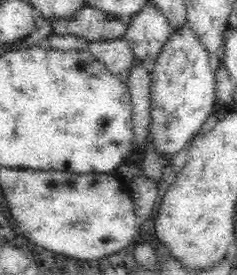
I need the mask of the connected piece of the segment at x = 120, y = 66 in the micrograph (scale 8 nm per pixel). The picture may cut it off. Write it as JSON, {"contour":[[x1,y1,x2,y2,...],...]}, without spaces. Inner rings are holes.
{"contour":[[101,38,88,42,88,50,97,57,115,76,127,82,131,62,135,59,130,44,125,38]]}

